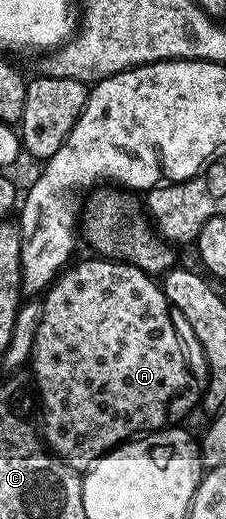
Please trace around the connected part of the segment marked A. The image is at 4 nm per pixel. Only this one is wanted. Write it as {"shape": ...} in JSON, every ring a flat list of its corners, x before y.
{"shape":[[91,258,83,260,80,264,72,263,70,267,59,273,55,283,47,289,42,297,43,309,37,326,37,338,33,338,33,350,29,361,29,371,33,377,37,404,41,409,41,436,46,447,54,455,60,456,70,468,86,470,95,461,100,460,106,452,112,452,120,444,126,444,132,438,138,438,149,432,158,432,168,425,175,426,191,407,197,404,197,388,191,381,191,372,187,369,187,356,183,353,183,344,179,341,179,332,171,321,173,309,167,303,162,287,155,284,148,273,142,272,137,266,122,260,110,258]]}

